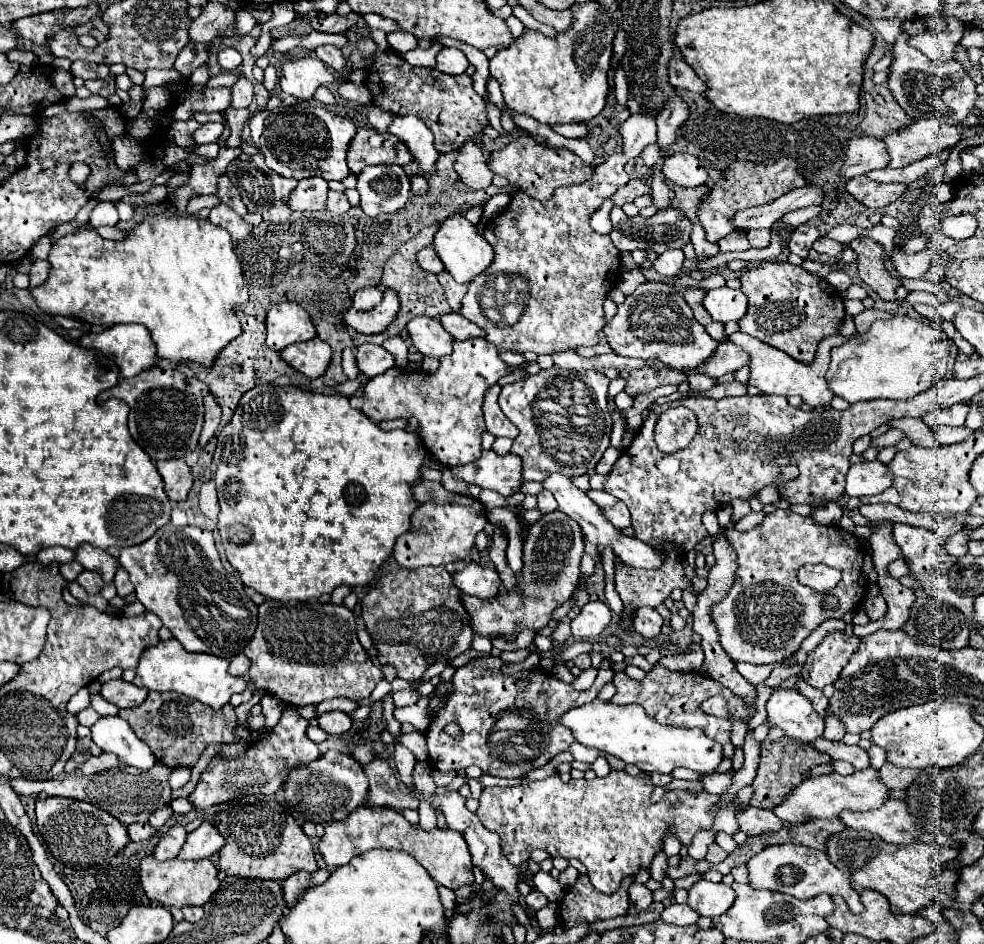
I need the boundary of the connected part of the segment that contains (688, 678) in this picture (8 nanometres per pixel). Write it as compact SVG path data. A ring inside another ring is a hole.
M655 665L651 671L647 671L645 679L641 681L633 681L631 677L627 677L625 671L617 671L613 677L613 683L617 687L617 693L613 695L611 703L615 705L629 705L629 703L637 703L641 705L647 715L651 715L653 719L657 719L663 725L677 725L677 727L699 727L705 731L707 737L719 741L719 743L727 743L729 741L729 731L731 731L731 723L729 719L721 719L721 717L713 717L709 713L705 713L701 709L701 703L709 697L715 695L723 695L727 701L727 709L731 711L733 717L739 719L747 719L749 715L753 715L751 709L747 709L727 687L723 687L719 681L701 675L697 671L669 671L663 665Z

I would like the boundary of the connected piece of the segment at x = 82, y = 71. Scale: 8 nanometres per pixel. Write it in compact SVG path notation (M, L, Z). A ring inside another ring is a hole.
M73 63L71 65L71 75L81 77L81 79L107 79L111 77L109 65L107 63Z

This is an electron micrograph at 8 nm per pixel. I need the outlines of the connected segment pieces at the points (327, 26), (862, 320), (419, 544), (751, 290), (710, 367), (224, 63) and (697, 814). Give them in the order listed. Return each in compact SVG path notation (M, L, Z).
M333 13L333 15L327 15L325 19L311 19L311 25L313 29L321 31L321 33L347 33L355 23L359 21L359 15L357 13L349 13L345 17Z
M865 309L861 311L859 315L855 315L855 327L857 327L857 333L865 333L869 331L869 327L873 325L873 321L877 319L891 319L893 315L887 313L887 311L879 311L879 309Z
M423 481L415 487L415 499L423 503L421 511L413 515L413 527L415 533L401 535L395 543L395 559L401 567L417 569L425 565L447 565L453 561L463 561L471 555L471 549L475 545L477 533L485 529L487 515L483 505L475 497L457 495L445 491L441 483L435 481Z
M767 261L767 263L761 263L759 267L753 267L751 271L745 271L741 275L741 291L749 299L749 309L747 309L745 317L739 319L741 331L777 347L777 349L783 349L785 353L789 353L791 357L795 357L803 363L811 363L811 359L815 357L819 341L825 337L837 335L841 325L843 325L843 319L845 319L841 291L837 291L825 279L815 277L815 275L811 275L797 265L791 265L791 263Z
M721 341L715 349L715 353L699 367L697 373L705 373L709 377L723 377L729 371L737 371L743 365L747 365L747 353L743 353L739 347L735 347L731 341Z
M231 47L221 49L221 51L217 53L217 57L219 57L219 65L221 65L225 71L233 71L233 69L237 69L237 67L241 65L241 55L239 55L235 49L231 49Z
M611 771L607 777L595 777L591 781L579 779L563 783L559 775L551 775L543 781L523 783L519 787L485 787L479 799L477 817L489 829L501 837L501 847L505 857L513 865L521 865L529 859L533 849L545 849L551 857L579 859L591 877L591 883L601 893L613 893L619 889L625 877L635 877L641 869L651 869L653 857L663 849L663 837L675 835L685 847L691 845L693 837L701 829L711 829L715 817L725 807L735 807L737 813L745 811L749 805L737 801L737 795L725 805L721 805L723 795L713 795L707 791L667 791L659 803L651 801L653 785L647 773L639 773L637 777L627 775L625 771Z

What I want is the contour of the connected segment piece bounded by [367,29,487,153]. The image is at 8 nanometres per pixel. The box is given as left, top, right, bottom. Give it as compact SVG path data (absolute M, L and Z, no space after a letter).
M369 29L379 53L373 59L367 87L373 93L373 101L395 115L419 115L423 123L435 135L435 149L439 153L457 151L465 139L473 139L487 123L485 101L473 89L473 81L467 75L445 75L429 67L413 67L393 53L387 45L387 35L379 29Z

